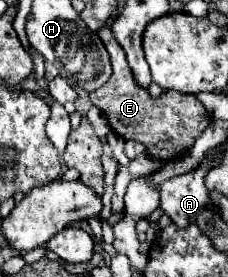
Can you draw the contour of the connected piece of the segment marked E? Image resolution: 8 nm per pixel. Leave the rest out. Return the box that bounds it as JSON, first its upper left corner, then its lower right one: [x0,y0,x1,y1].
[90,27,210,161]

